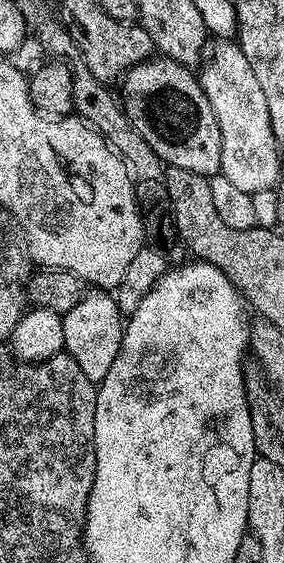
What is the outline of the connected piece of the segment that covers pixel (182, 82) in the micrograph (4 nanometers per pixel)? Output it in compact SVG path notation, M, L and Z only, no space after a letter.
M158 55L129 69L119 87L119 103L131 126L143 134L147 146L166 165L195 170L200 176L220 173L223 138L219 138L219 122L215 122L215 110L211 110L211 102L207 102L207 94L203 94L200 79L192 67Z

